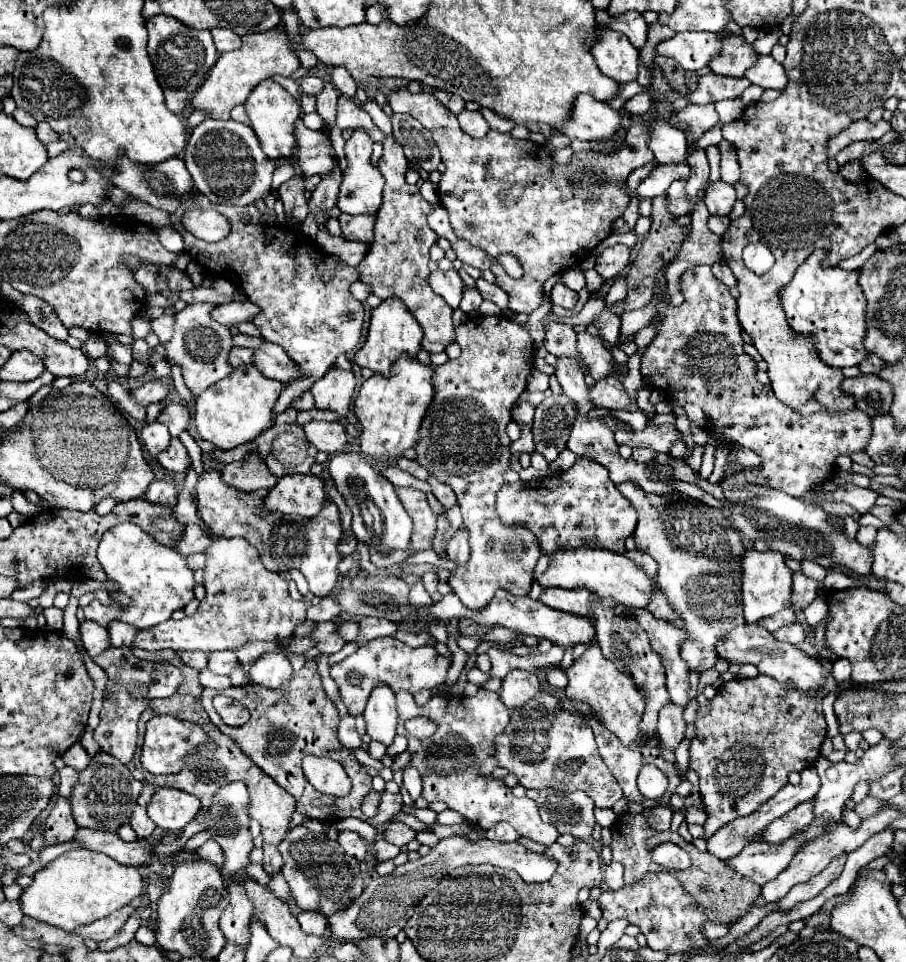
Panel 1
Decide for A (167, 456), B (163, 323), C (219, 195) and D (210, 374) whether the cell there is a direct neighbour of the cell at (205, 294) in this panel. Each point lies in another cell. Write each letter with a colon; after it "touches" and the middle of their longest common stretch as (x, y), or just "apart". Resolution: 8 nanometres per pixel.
A: apart
B: apart
C: apart
D: touches (202, 302)

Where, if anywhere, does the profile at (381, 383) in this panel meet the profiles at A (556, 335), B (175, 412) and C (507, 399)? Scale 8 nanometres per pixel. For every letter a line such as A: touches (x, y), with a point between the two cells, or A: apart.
A: apart
B: apart
C: touches (428, 408)

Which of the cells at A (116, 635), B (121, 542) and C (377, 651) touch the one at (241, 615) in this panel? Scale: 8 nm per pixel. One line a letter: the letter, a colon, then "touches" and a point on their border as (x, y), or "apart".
A: touches (134, 638)
B: touches (154, 625)
C: apart

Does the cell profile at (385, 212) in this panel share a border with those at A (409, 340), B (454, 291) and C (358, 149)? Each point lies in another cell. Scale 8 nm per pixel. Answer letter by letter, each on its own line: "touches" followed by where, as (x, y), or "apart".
A: touches (410, 313)
B: touches (437, 293)
C: touches (383, 186)

